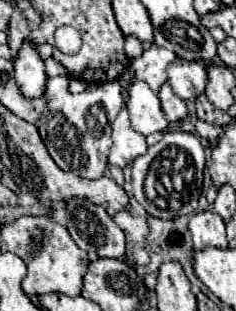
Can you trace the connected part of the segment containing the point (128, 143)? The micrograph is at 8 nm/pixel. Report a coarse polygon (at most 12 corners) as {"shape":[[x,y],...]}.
{"shape":[[126,108],[112,124],[108,162],[124,168],[148,148]]}

